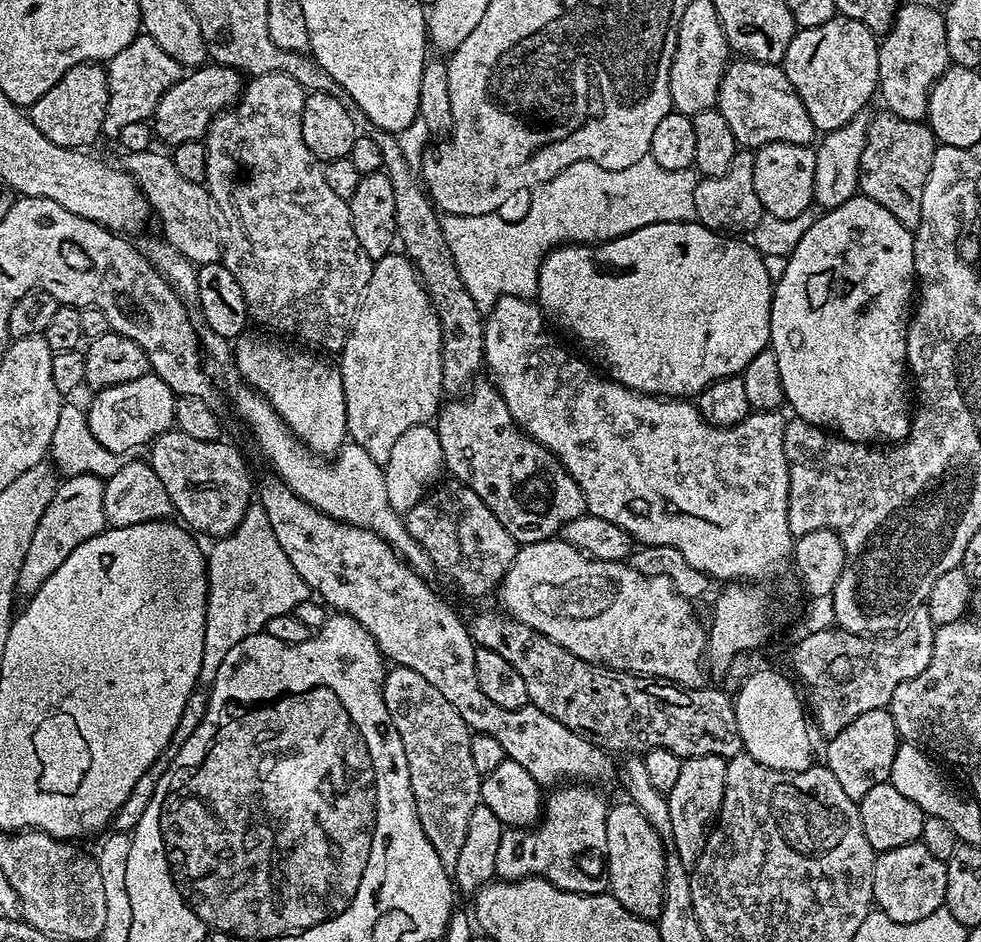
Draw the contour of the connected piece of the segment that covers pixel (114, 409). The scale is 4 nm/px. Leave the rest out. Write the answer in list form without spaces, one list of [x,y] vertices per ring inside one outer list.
[[[155,374],[134,378],[134,382],[122,382],[118,386],[99,389],[92,405],[87,405],[88,425],[96,441],[111,452],[132,454],[135,448],[151,445],[157,436],[169,431],[176,418],[175,392]]]

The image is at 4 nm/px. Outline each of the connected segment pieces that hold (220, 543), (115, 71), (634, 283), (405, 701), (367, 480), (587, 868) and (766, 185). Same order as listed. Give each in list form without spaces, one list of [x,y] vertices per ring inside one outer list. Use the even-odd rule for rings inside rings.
[[[254,502],[247,510],[242,522],[228,536],[219,537],[216,544],[207,553],[208,562],[208,605],[206,606],[206,646],[202,646],[202,670],[199,683],[210,686],[218,674],[218,666],[222,666],[222,658],[234,650],[246,638],[255,636],[257,632],[267,629],[270,618],[278,618],[295,613],[298,602],[310,599],[310,589],[302,582],[302,574],[294,570],[290,558],[286,558],[282,546],[278,546],[278,538],[274,538],[274,530],[270,528],[270,518],[266,518],[266,510],[259,502]]]
[[[141,34],[121,50],[114,54],[114,58],[107,61],[108,69],[108,105],[106,106],[106,118],[104,119],[103,135],[112,138],[119,137],[120,132],[130,122],[148,120],[162,102],[162,94],[170,90],[181,78],[182,65],[170,54],[162,50],[150,35]]]
[[[857,194],[843,202],[837,208],[827,209],[804,234],[797,248],[783,261],[784,273],[776,284],[776,293],[772,300],[764,296],[765,257],[758,254],[744,238],[736,239],[730,234],[721,234],[710,230],[699,222],[658,222],[642,226],[617,240],[606,240],[598,244],[569,244],[552,249],[545,255],[540,267],[540,291],[538,303],[547,319],[568,332],[589,352],[587,355],[611,379],[633,388],[636,392],[645,392],[648,396],[665,398],[695,398],[703,388],[709,388],[716,380],[727,376],[738,376],[744,367],[763,348],[773,348],[778,354],[778,371],[782,374],[782,390],[787,407],[792,407],[799,419],[810,422],[845,440],[857,442],[899,442],[908,437],[908,428],[912,424],[910,411],[910,373],[908,371],[908,322],[914,308],[914,285],[916,267],[914,266],[913,233],[886,206],[878,206],[870,197]],[[772,308],[772,340],[768,340],[768,311]]]
[[[392,666],[387,669],[384,677],[384,701],[390,710],[390,718],[398,736],[402,738],[402,746],[406,750],[406,762],[410,766],[410,784],[414,790],[418,818],[422,822],[422,830],[430,844],[442,858],[445,868],[455,869],[458,862],[458,853],[462,851],[462,842],[466,842],[466,826],[470,822],[470,814],[479,806],[480,782],[482,773],[474,766],[474,758],[470,755],[470,742],[473,731],[468,723],[446,702],[444,695],[435,686],[430,686],[422,674],[409,668]]]
[[[237,383],[232,392],[232,404],[236,412],[248,423],[256,444],[275,475],[280,476],[310,506],[322,514],[340,520],[343,524],[357,524],[359,528],[370,528],[383,540],[391,544],[413,568],[424,570],[430,561],[420,543],[408,532],[408,525],[401,513],[395,512],[387,502],[385,469],[362,446],[348,442],[336,453],[334,459],[315,455],[292,433],[288,424],[276,412],[271,402],[261,392],[249,388],[247,384]]]
[[[556,786],[547,793],[542,819],[535,826],[527,828],[505,827],[502,842],[498,842],[498,854],[494,866],[501,881],[525,880],[527,876],[541,876],[567,892],[587,896],[598,896],[609,891],[608,851],[606,850],[606,818],[609,801],[599,796],[592,786]]]
[[[774,142],[755,149],[754,194],[758,194],[765,212],[788,219],[813,207],[815,156],[815,147],[790,142]]]

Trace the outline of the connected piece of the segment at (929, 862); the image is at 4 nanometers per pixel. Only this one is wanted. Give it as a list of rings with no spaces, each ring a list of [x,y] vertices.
[[[919,842],[879,853],[874,862],[872,898],[875,907],[894,922],[914,923],[929,917],[944,907],[947,869],[945,861],[934,858]]]

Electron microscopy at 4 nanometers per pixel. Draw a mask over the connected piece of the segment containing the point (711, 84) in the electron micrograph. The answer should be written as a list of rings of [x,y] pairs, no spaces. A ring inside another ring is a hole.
[[[687,19],[678,22],[678,38],[676,39],[676,56],[672,59],[672,77],[670,90],[672,91],[672,107],[684,116],[697,116],[707,108],[716,108],[716,99],[720,83],[730,63],[730,49],[726,34],[717,31],[716,41],[708,44],[702,33],[688,32],[690,26]]]

